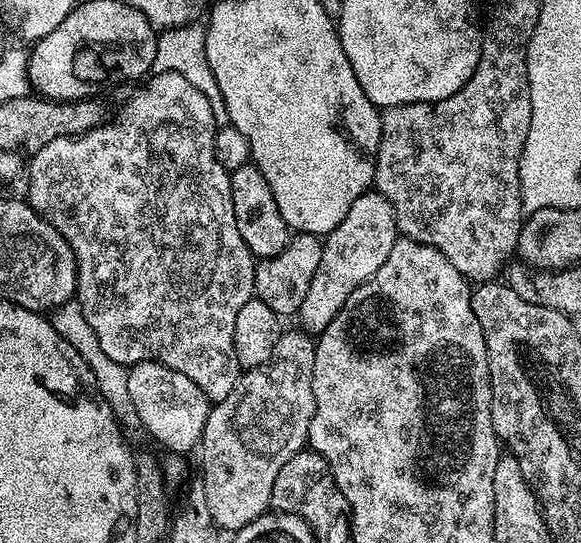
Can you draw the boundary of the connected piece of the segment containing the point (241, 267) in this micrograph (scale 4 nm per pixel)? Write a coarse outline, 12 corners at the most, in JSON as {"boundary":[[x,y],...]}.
{"boundary":[[158,72],[32,154],[110,359],[210,402],[254,300],[211,103]]}

